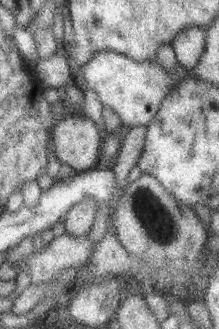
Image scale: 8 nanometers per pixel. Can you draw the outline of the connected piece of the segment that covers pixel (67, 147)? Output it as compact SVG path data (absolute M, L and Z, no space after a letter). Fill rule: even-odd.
M79 111L60 119L51 129L55 158L75 173L93 169L99 159L102 141L97 130L95 123Z

